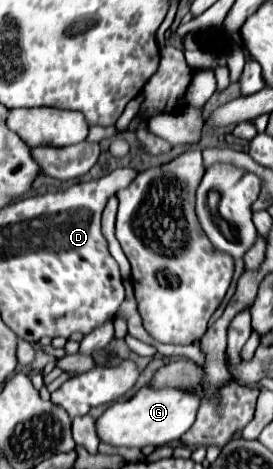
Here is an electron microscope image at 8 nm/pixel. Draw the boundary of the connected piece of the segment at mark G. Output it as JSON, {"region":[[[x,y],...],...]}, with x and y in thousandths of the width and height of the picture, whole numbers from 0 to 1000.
{"region":[[[513,827],[476,853],[447,853],[447,857],[418,857],[410,866],[396,866],[359,891],[352,891],[352,925],[366,942],[388,942],[403,951],[462,951],[462,955],[527,955],[542,947],[557,951],[601,951],[623,942],[659,938],[659,930],[711,904],[718,896],[718,878],[725,878],[733,853],[703,840],[681,840],[667,832],[645,827],[593,827],[593,832],[542,832],[542,827]]]}

